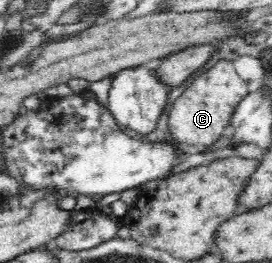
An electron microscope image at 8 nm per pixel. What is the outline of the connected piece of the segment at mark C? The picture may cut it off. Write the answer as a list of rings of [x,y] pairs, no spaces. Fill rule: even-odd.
[[[220,59],[211,68],[203,69],[202,74],[192,79],[192,83],[175,99],[168,113],[167,129],[176,146],[212,146],[227,131],[234,109],[249,94],[248,91],[249,84],[240,79],[232,60]]]

